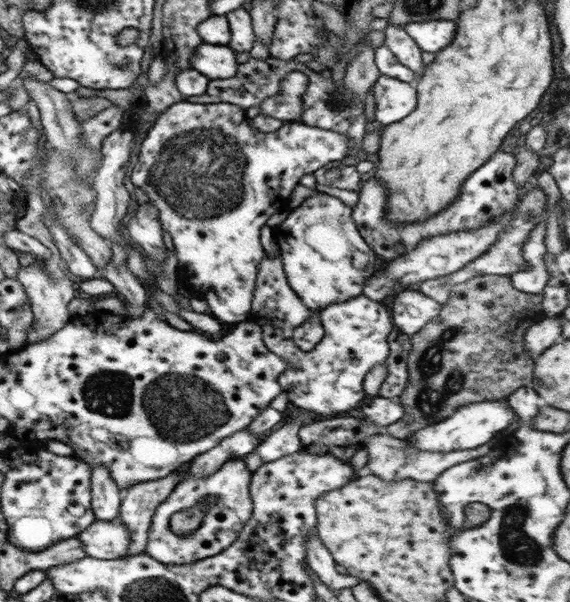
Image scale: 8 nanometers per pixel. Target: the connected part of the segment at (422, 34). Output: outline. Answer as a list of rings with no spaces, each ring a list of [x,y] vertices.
[[[430,20],[411,22],[403,27],[423,52],[436,54],[449,46],[455,36],[457,25],[456,20]]]

